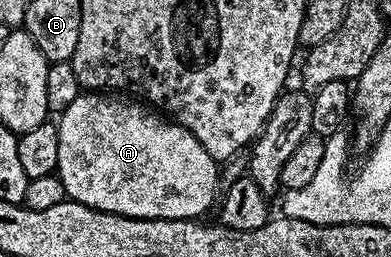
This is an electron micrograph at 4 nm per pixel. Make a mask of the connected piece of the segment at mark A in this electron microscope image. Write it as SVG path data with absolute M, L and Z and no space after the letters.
M83 92L72 100L72 104L68 104L56 125L60 136L60 160L56 173L62 179L66 197L71 202L125 218L198 220L213 202L215 205L219 197L220 166L212 156L208 156L208 152L204 152L204 144L200 144L192 132L147 108L141 101L126 96L111 96L106 92Z

